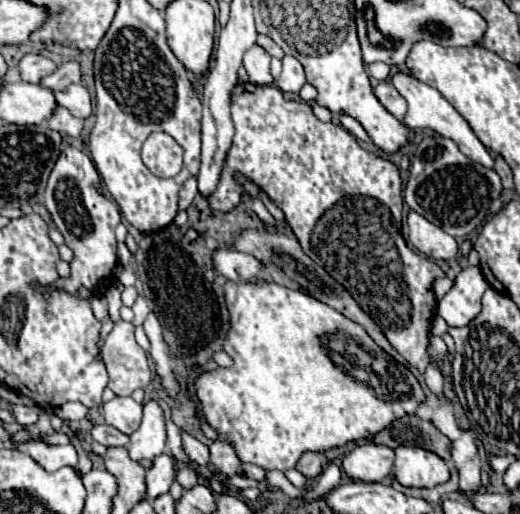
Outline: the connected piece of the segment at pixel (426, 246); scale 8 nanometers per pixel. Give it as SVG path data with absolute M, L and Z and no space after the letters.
M409 210L407 224L409 224L409 242L419 252L423 252L425 256L429 256L433 260L451 260L451 258L455 258L457 242L445 230L431 224L429 220L425 220L423 216L419 216L413 210Z

